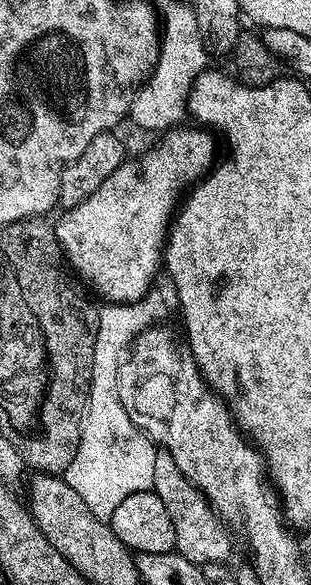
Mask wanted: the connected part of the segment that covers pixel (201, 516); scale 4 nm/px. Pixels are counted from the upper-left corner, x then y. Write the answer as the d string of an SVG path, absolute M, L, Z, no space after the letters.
M165 449L156 450L156 465L152 468L152 489L160 497L160 501L164 501L168 517L172 517L172 525L176 529L174 545L178 554L199 565L226 563L229 560L230 539L226 536L227 528L223 520L203 497L198 486L188 477L184 477L180 469L176 469L176 461L172 461Z

